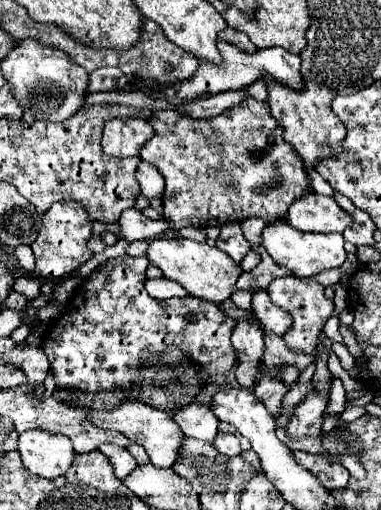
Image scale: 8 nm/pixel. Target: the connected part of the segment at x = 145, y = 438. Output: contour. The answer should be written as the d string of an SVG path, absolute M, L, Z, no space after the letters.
M61 388L61 390L57 390L53 394L53 398L59 398L59 402L63 402L63 404L87 410L87 418L91 418L91 422L95 422L95 426L105 428L105 430L117 430L117 432L125 434L129 440L133 440L139 446L143 446L147 450L147 454L149 454L151 464L155 464L159 468L169 468L175 462L175 458L179 454L179 444L183 440L183 432L173 422L173 418L169 418L163 410L151 408L151 406L141 404L141 402L131 401L121 404L117 409L111 410L111 412L107 412L107 410L91 410L87 406L79 406L79 402L75 402L75 394L77 392L73 392L71 388Z

